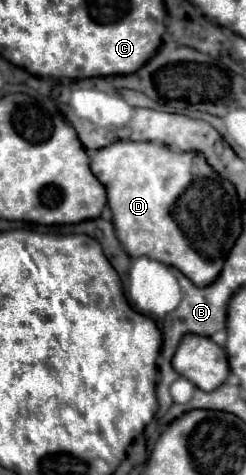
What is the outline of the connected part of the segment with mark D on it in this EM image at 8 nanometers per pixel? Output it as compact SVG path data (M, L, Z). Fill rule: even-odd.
M117 141L109 147L95 151L95 155L91 157L91 171L107 189L107 205L113 213L115 233L129 257L145 255L163 261L165 265L173 265L183 275L193 279L193 283L197 283L199 287L201 283L211 283L219 275L221 265L205 261L193 247L189 247L187 239L171 217L171 207L175 199L195 179L217 177L217 173L205 163L203 155L179 153L155 143ZM163 195L167 195L165 203Z

